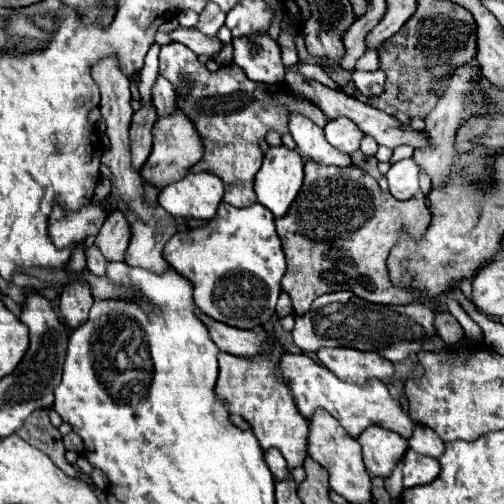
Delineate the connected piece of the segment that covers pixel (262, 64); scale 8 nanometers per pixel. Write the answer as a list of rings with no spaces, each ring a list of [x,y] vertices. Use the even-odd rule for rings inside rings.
[[[252,34],[252,36],[234,38],[232,46],[234,46],[232,62],[238,64],[252,82],[284,84],[284,64],[280,60],[280,46],[268,34]]]

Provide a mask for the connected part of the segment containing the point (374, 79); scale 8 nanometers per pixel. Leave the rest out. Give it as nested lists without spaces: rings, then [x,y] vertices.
[[[354,70],[352,72],[352,80],[354,80],[358,92],[362,92],[366,98],[370,98],[370,96],[378,96],[384,90],[386,74],[382,70],[376,70],[376,72]]]

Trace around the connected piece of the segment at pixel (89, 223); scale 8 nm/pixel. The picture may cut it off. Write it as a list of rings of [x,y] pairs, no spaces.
[[[90,202],[76,212],[68,212],[56,204],[48,222],[48,236],[60,250],[78,246],[88,236],[96,236],[100,232],[106,214],[108,212],[102,202]]]

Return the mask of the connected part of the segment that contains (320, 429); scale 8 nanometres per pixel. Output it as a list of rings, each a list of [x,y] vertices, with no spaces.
[[[316,410],[312,414],[310,422],[310,446],[308,446],[308,456],[316,460],[320,466],[324,466],[330,472],[330,488],[344,496],[348,502],[370,502],[370,476],[364,468],[362,462],[362,448],[356,438],[348,436],[342,426],[326,412],[326,410]]]

